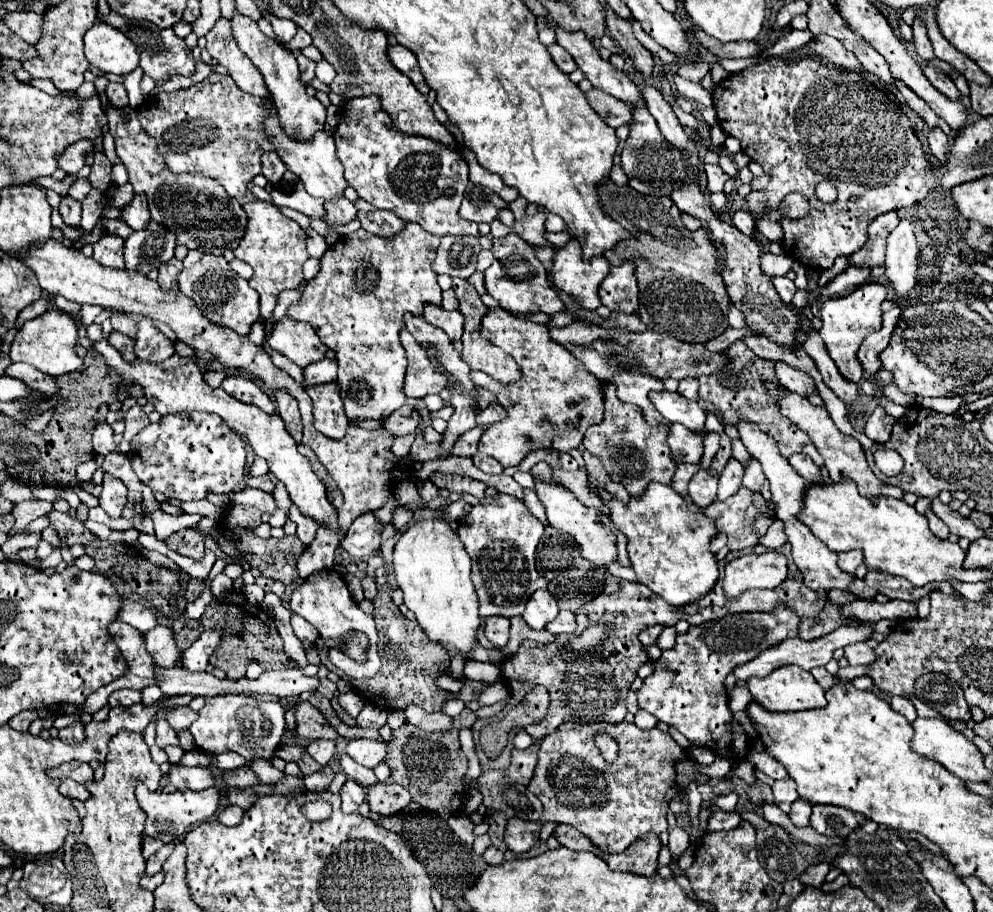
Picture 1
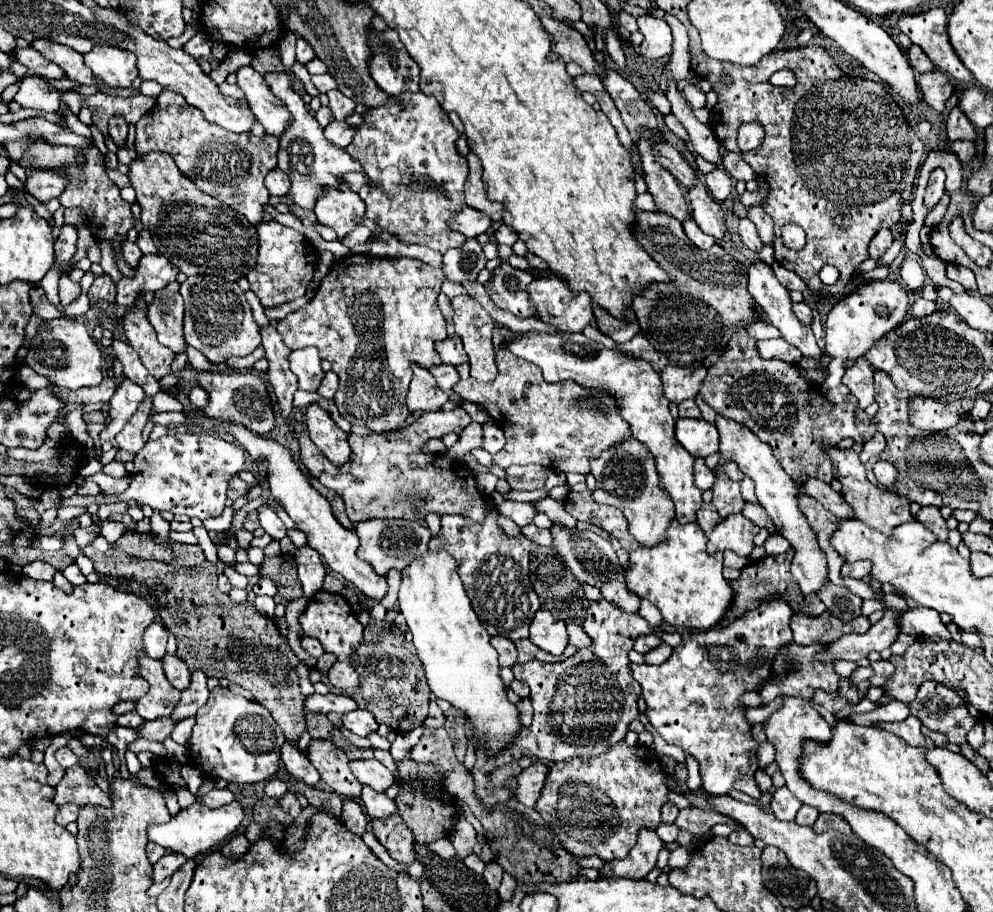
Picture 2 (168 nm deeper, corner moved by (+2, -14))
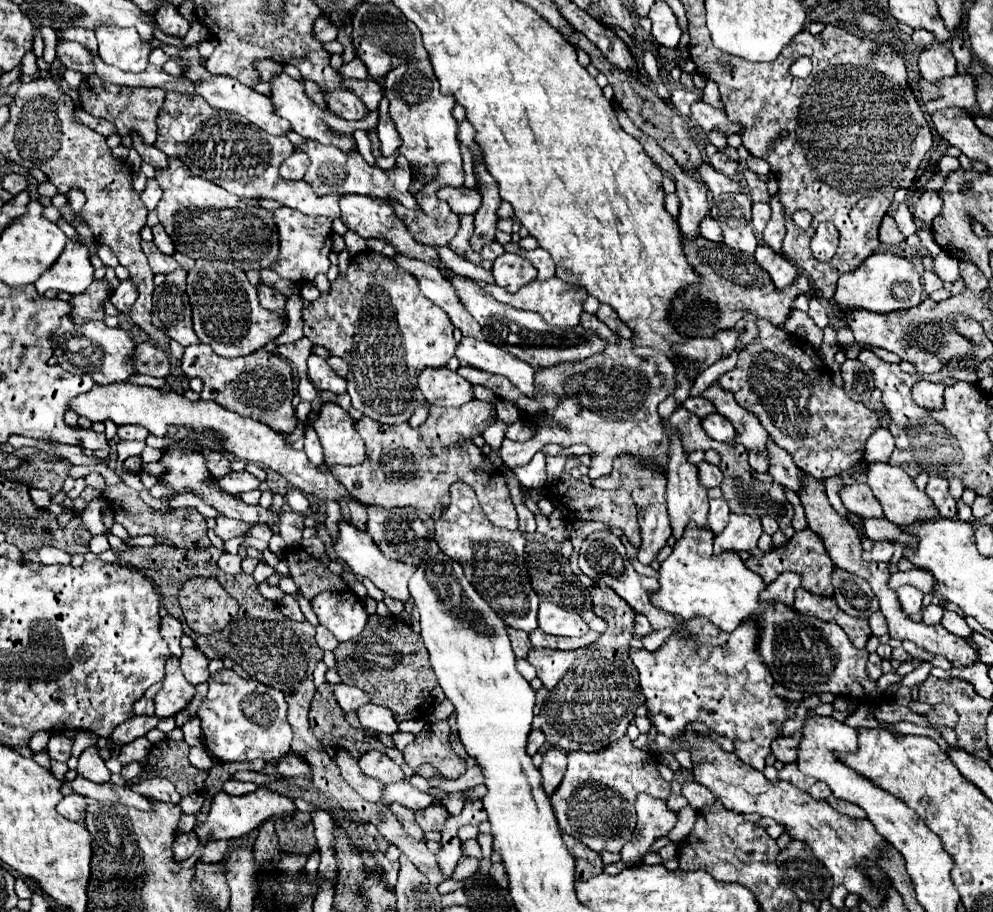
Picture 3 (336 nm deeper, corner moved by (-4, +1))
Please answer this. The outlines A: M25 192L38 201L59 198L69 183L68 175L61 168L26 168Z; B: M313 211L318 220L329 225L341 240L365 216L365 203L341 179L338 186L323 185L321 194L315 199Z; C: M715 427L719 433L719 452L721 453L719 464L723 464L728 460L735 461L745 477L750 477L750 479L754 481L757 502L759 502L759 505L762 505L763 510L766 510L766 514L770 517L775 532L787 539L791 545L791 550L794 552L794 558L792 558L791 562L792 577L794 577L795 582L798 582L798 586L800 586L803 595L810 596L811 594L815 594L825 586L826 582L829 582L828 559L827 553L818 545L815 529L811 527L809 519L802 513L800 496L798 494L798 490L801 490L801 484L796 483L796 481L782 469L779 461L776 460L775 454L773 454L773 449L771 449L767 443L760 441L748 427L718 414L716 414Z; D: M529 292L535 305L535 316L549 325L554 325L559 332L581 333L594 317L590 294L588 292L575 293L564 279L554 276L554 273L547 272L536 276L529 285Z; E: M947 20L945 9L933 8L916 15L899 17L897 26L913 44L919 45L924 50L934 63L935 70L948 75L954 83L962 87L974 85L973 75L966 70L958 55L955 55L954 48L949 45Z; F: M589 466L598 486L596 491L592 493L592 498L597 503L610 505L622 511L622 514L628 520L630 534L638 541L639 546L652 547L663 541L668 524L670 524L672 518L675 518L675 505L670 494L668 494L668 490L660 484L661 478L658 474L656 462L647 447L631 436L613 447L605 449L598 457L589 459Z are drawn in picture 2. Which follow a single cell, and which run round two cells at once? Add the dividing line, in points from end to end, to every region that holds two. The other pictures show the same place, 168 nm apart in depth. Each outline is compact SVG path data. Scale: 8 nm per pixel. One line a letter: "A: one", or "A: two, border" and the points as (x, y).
A: one
B: one
C: one
D: one
E: one
F: one

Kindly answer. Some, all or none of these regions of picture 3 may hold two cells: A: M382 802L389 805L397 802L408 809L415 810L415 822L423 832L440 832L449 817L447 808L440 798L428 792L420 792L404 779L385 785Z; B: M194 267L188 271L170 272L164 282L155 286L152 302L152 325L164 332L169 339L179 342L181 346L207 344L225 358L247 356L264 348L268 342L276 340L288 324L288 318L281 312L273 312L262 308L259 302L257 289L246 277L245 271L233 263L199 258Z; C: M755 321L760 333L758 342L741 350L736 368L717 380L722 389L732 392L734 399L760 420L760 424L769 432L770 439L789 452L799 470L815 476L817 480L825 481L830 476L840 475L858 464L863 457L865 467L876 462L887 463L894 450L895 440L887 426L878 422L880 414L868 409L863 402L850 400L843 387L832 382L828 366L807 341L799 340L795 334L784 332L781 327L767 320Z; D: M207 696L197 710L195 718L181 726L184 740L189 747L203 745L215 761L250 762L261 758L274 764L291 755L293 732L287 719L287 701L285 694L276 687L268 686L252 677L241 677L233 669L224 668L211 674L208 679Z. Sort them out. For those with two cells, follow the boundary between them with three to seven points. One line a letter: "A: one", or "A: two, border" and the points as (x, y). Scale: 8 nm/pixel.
A: two, border (442, 805), (437, 804), (415, 811)
B: two, border (187, 273), (185, 294), (190, 307), (192, 328), (200, 342)
C: two, border (883, 425), (878, 427), (867, 438), (863, 456)
D: two, border (197, 714), (201, 729), (203, 744)

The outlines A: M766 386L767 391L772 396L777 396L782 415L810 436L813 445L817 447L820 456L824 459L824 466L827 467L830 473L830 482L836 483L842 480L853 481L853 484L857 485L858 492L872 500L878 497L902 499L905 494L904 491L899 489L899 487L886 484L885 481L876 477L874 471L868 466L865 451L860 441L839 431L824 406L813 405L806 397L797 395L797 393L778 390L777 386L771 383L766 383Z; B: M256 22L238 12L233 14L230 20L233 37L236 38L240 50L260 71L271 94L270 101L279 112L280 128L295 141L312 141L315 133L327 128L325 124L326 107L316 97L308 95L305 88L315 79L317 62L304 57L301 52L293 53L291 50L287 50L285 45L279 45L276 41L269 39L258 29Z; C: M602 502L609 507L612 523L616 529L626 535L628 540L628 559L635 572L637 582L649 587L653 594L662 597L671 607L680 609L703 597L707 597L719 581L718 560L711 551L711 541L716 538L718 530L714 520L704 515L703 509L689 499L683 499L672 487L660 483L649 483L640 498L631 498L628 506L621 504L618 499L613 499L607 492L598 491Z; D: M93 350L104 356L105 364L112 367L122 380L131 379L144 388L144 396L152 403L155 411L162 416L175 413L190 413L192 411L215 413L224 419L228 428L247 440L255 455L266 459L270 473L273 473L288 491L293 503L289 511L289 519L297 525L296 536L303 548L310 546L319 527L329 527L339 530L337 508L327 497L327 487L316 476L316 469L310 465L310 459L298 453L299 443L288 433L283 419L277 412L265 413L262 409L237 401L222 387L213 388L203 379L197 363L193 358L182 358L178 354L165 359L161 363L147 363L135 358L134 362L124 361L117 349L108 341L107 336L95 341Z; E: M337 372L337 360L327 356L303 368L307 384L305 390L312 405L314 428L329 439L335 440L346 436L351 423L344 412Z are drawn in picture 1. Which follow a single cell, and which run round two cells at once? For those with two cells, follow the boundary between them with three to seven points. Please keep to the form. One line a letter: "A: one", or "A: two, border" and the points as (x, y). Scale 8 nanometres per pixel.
A: one
B: two, border (294, 53), (300, 72), (300, 80), (305, 85)
C: one
D: two, border (293, 506), (306, 516), (312, 518), (320, 526)
E: two, border (336, 382), (309, 384), (307, 386)

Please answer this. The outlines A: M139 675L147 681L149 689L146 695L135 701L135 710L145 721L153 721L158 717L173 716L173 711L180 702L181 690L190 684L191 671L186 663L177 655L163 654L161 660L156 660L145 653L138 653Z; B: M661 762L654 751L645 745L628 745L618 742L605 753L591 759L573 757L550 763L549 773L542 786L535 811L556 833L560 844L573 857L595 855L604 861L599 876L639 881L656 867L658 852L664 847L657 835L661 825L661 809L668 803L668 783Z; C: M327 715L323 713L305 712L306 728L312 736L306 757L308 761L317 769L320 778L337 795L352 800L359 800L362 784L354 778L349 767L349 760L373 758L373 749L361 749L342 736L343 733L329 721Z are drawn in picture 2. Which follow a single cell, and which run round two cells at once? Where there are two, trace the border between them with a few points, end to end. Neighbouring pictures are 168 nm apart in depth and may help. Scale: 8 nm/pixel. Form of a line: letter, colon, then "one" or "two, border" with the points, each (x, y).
A: two, border (161, 660), (165, 678), (180, 690)
B: two, border (656, 832), (644, 829), (623, 857), (604, 862)
C: two, border (312, 738), (329, 738), (349, 759)

